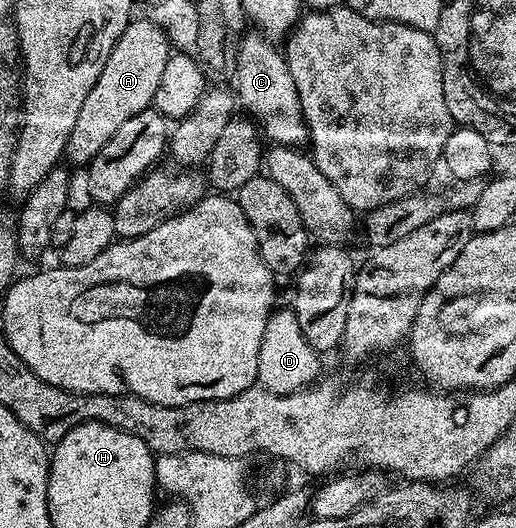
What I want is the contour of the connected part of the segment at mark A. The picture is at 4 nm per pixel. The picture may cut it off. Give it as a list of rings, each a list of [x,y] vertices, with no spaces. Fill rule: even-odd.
[[[133,19],[122,31],[118,43],[114,43],[114,51],[110,51],[110,59],[106,59],[106,67],[102,67],[102,75],[98,75],[98,83],[90,87],[90,95],[82,103],[82,111],[78,111],[78,119],[74,123],[74,131],[70,131],[67,160],[72,160],[80,167],[87,166],[106,143],[134,115],[149,108],[156,100],[158,83],[162,79],[162,71],[166,71],[166,59],[170,52],[170,42],[164,28],[156,25],[151,19]]]

